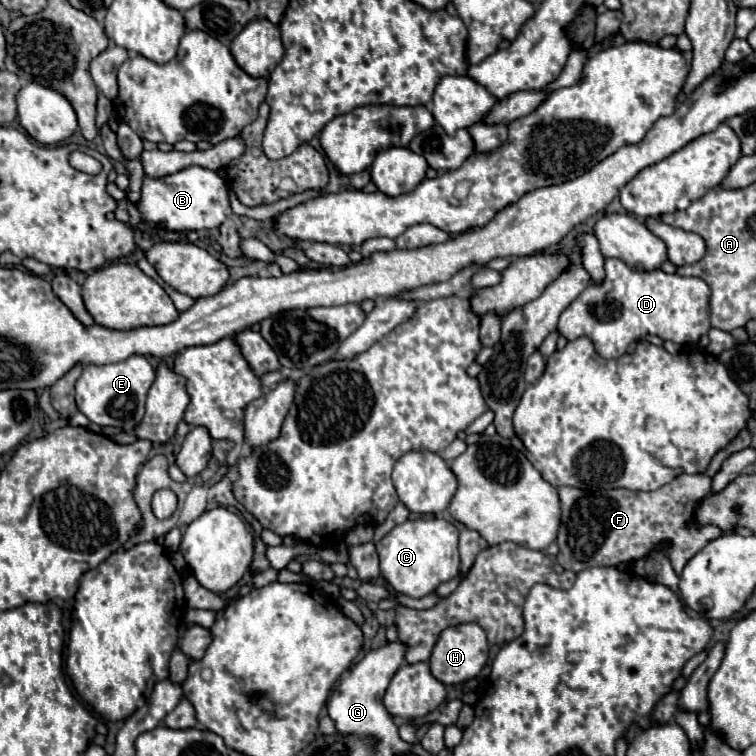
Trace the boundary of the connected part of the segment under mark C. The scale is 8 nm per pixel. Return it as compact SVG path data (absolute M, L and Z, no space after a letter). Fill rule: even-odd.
M416 518L390 530L378 544L380 570L386 582L400 594L424 598L432 594L442 582L452 580L460 568L458 556L458 528L442 518Z

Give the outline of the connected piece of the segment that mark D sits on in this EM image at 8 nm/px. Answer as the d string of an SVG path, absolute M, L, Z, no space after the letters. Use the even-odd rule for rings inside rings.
M608 258L604 264L606 276L598 284L590 284L560 316L558 322L558 334L566 340L576 340L580 336L590 336L596 352L602 358L620 358L628 344L634 340L640 340L646 334L660 336L662 340L672 340L676 344L690 344L698 342L700 336L704 336L710 330L710 288L700 278L686 278L678 274L666 274L662 270L634 270L628 264L624 264L620 258Z

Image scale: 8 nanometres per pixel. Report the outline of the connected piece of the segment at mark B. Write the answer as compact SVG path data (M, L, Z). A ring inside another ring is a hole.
M190 166L176 174L164 178L144 178L142 198L138 204L144 220L160 224L168 230L210 230L218 228L226 220L226 210L230 208L226 182L218 176L218 172Z

